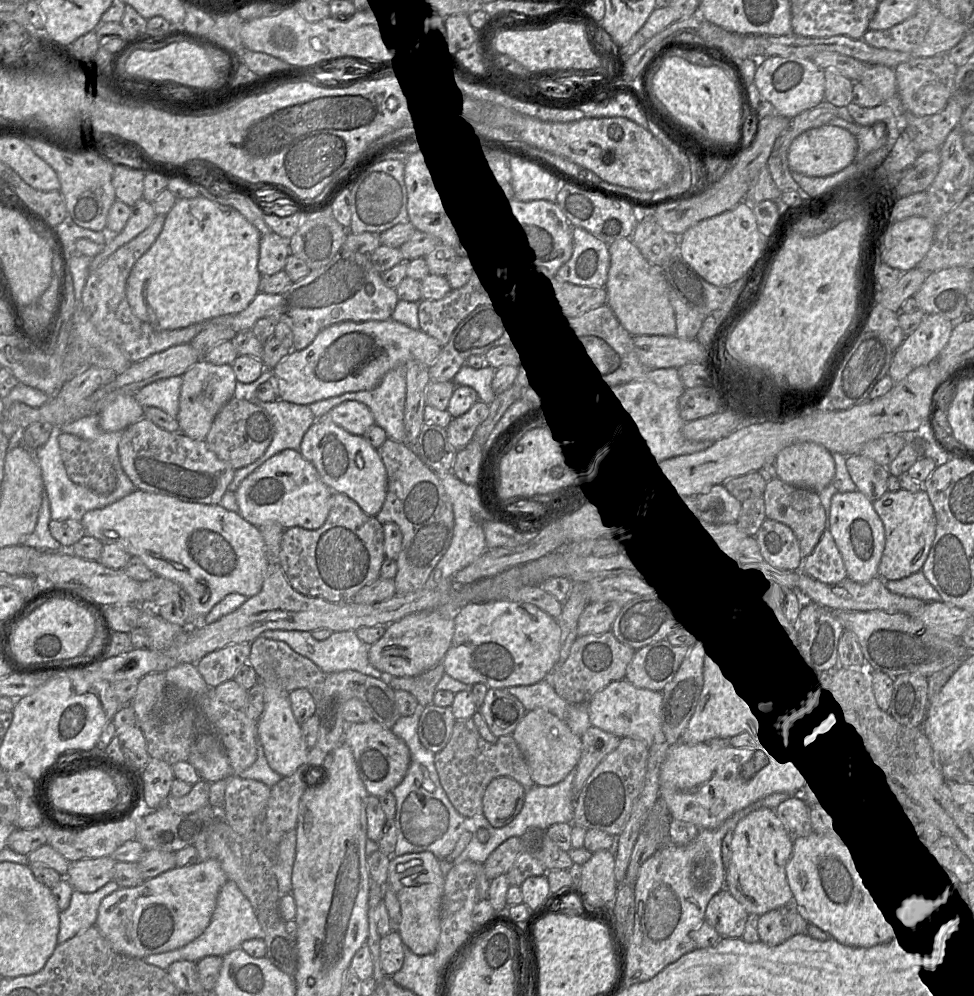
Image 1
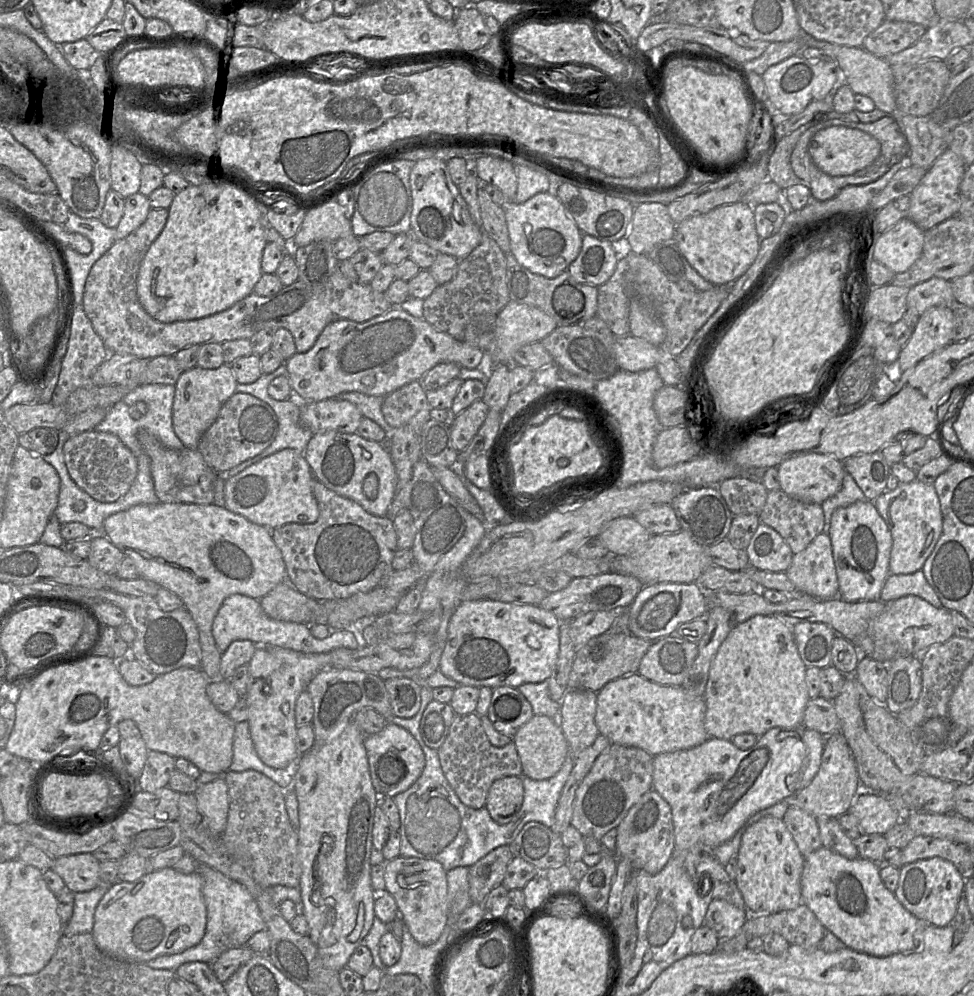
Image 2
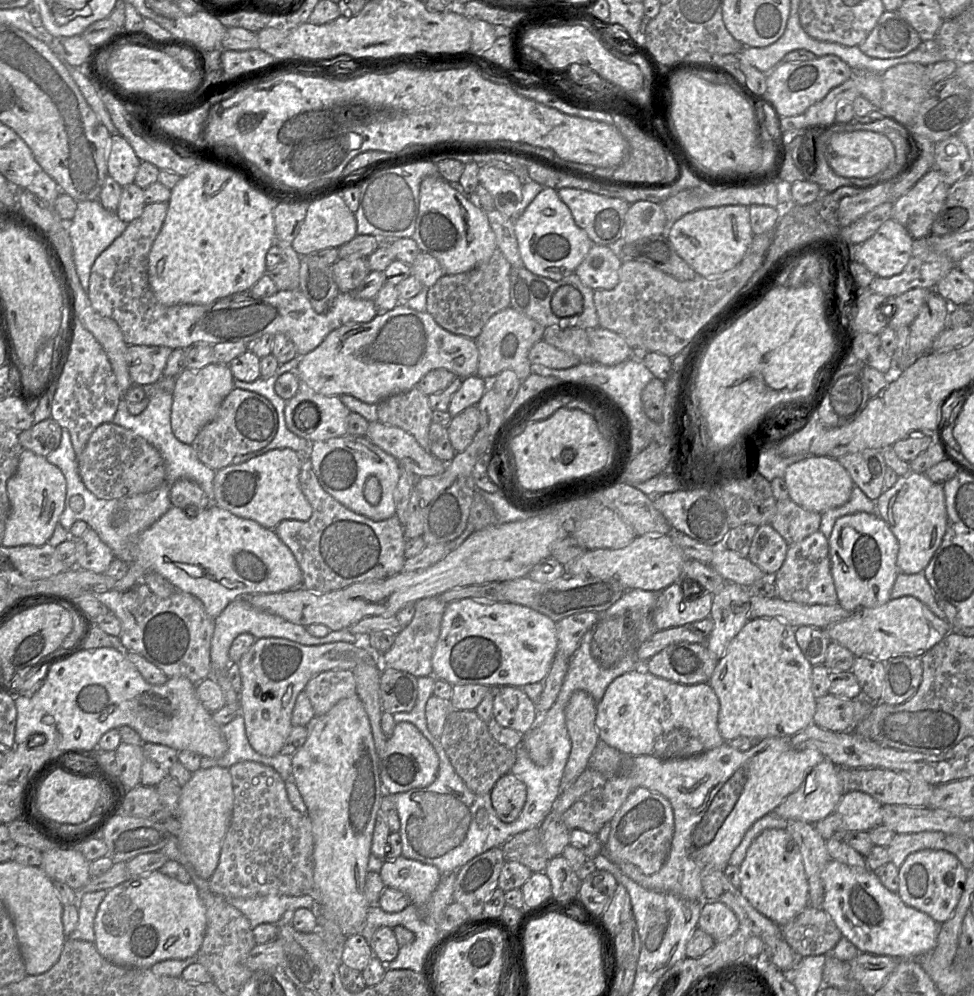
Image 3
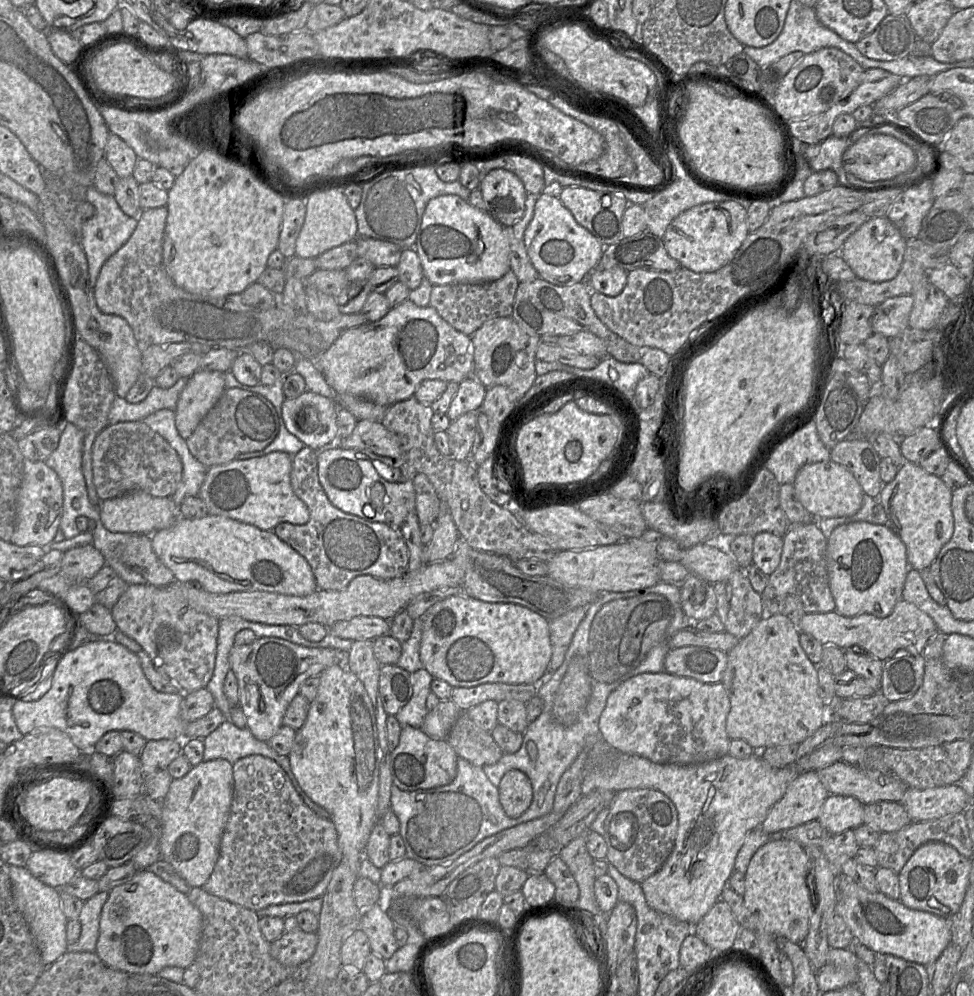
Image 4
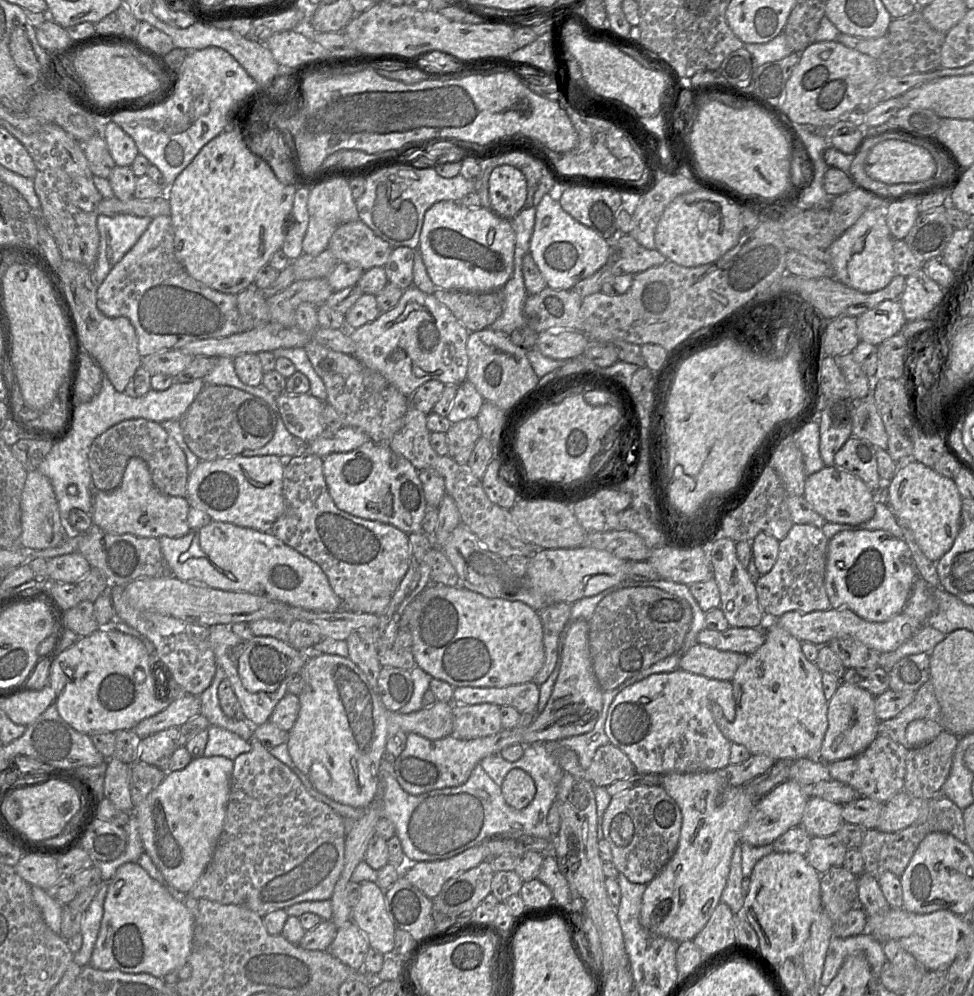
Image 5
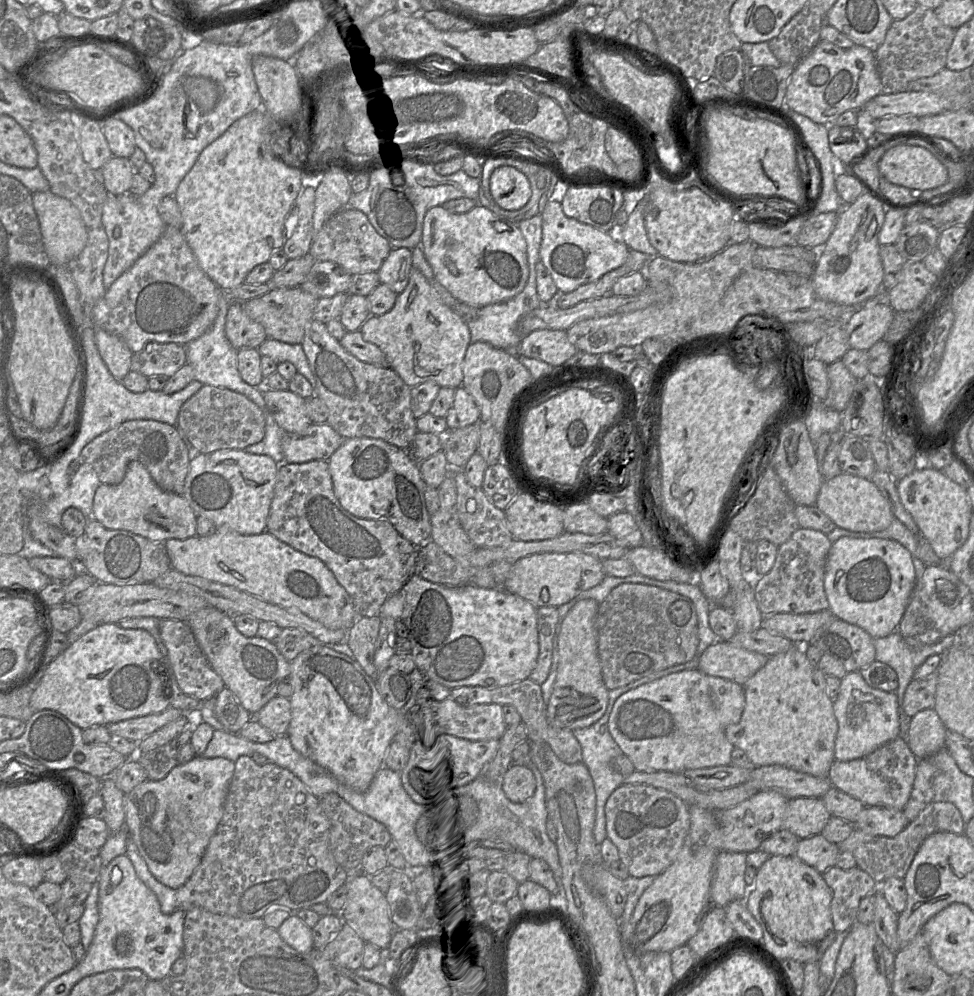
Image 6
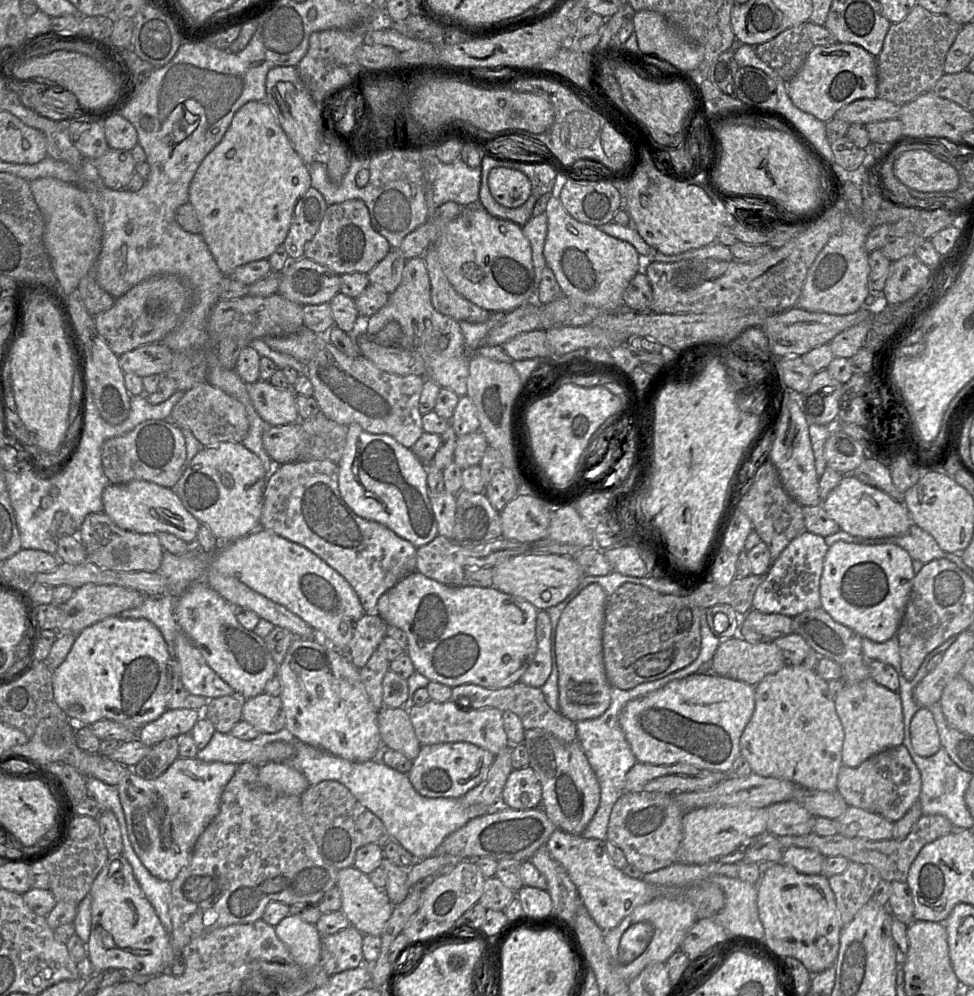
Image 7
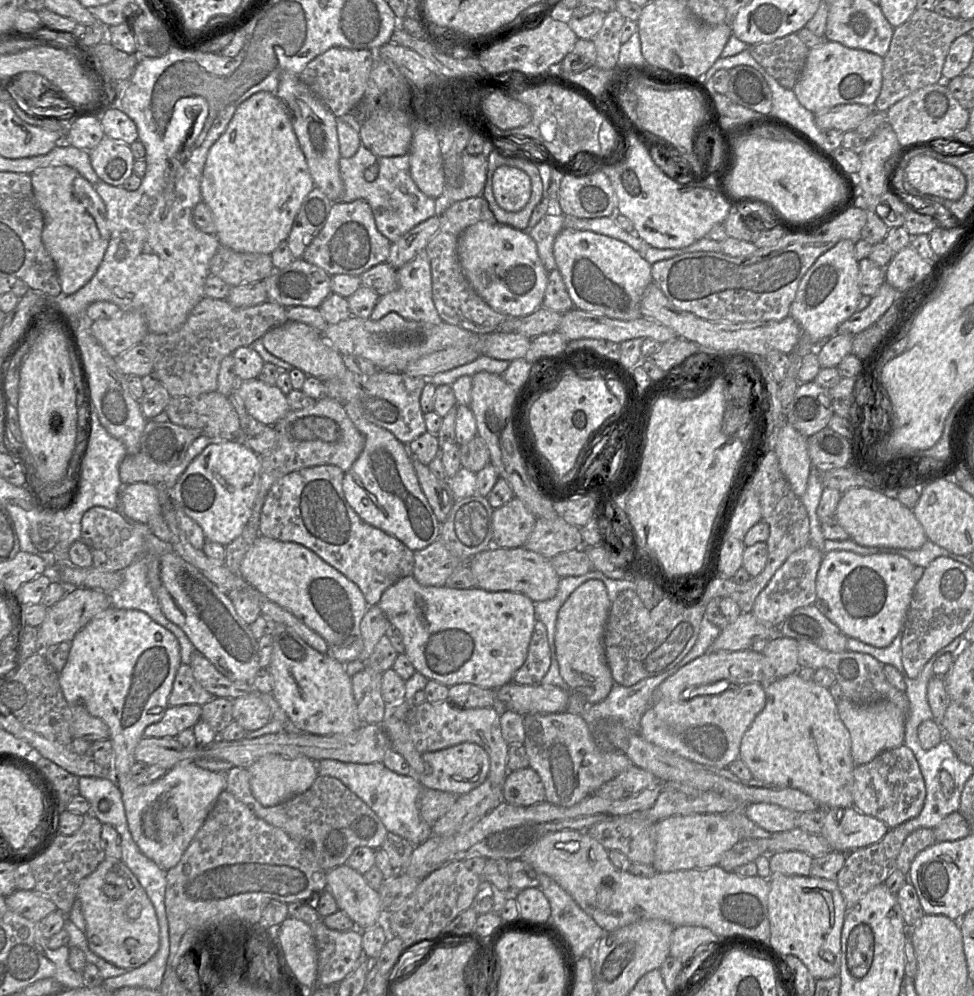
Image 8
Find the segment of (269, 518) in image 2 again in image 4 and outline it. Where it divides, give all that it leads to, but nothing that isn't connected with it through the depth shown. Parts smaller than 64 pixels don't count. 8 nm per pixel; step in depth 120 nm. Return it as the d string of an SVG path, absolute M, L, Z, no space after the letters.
M278 451L215 465L208 468L198 497L206 504L209 514L226 516L261 530L273 530L280 522L302 525L309 521L310 513L307 505L292 489L291 469L292 456Z

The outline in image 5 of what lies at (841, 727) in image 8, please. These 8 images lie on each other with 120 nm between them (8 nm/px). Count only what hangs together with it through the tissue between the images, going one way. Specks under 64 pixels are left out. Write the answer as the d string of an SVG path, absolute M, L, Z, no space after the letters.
M767 620L765 642L741 664L733 678L735 720L729 722L721 706L711 703L711 712L722 734L744 745L751 755L764 754L776 761L818 758L828 728L828 702L822 685L822 672L807 660L801 641L775 621Z

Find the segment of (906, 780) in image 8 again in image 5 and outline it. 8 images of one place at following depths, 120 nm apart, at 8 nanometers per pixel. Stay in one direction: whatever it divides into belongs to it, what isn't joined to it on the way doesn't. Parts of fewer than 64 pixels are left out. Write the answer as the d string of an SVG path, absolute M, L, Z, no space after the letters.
M878 735L876 739L858 755L828 763L830 775L854 788L861 797L886 803L897 793L904 790L906 757L908 747L897 743L887 736Z

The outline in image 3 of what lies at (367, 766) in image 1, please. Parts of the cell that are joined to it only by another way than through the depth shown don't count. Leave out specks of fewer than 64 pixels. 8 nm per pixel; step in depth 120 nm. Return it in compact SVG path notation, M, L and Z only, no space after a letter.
M410 722L396 723L393 733L387 738L384 748L384 757L380 759L380 778L384 792L397 794L414 788L427 787L437 777L439 768L439 757L428 739Z

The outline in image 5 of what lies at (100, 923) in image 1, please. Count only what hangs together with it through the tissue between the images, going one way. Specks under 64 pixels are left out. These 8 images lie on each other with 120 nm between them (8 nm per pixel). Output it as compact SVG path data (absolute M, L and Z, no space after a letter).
M127 862L108 881L101 927L88 965L163 978L188 963L193 934L194 916L184 902L175 899L138 863Z

